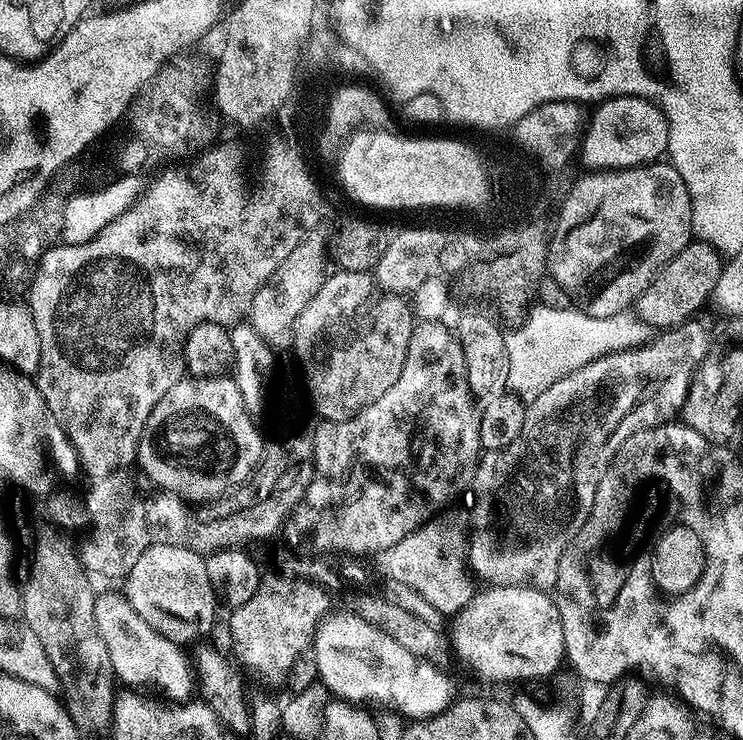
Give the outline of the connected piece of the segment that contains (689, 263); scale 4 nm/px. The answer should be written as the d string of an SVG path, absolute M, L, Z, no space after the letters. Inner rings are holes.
M693 239L660 269L650 286L640 295L634 308L639 316L654 330L678 328L697 315L696 311L707 300L713 299L721 272L725 266L722 253L704 240Z

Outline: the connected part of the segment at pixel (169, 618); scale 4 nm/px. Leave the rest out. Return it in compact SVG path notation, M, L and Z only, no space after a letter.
M150 546L123 581L122 591L128 604L134 606L158 634L181 646L202 639L216 620L218 601L206 574L206 559L182 546Z

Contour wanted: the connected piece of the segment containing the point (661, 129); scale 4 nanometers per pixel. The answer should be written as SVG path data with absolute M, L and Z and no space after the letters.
M614 96L601 99L593 108L596 109L589 120L587 117L578 144L578 160L580 156L588 170L618 172L642 168L645 164L657 163L667 153L668 123L664 111L652 101L641 96Z

